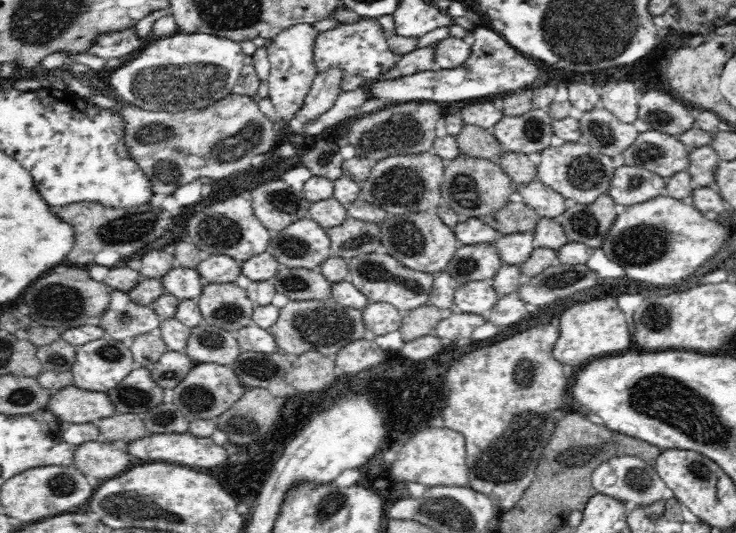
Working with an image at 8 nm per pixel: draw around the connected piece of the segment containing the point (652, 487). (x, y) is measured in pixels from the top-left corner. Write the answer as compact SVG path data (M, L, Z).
M616 456L611 460L600 462L591 473L591 484L602 494L613 496L626 502L628 511L636 504L650 504L664 498L667 484L660 478L654 466L650 466L638 456Z

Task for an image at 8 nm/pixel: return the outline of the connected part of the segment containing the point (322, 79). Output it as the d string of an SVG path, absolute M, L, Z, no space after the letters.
M330 69L317 75L302 108L294 114L290 123L283 125L284 129L287 127L303 128L304 125L317 120L322 113L330 110L340 94L340 84L343 77L344 73L340 69Z

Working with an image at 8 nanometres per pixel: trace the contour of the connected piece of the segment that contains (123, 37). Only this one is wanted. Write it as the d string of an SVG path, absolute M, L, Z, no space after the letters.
M135 26L122 31L111 31L98 36L98 39L84 53L108 60L124 58L145 48L143 38L137 34Z

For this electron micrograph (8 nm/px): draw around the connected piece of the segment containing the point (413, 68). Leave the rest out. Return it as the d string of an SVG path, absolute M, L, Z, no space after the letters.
M434 42L425 47L418 47L416 50L405 54L391 71L382 73L377 80L386 80L386 78L398 78L400 76L410 76L422 71L435 70L433 66L436 56L437 44Z

